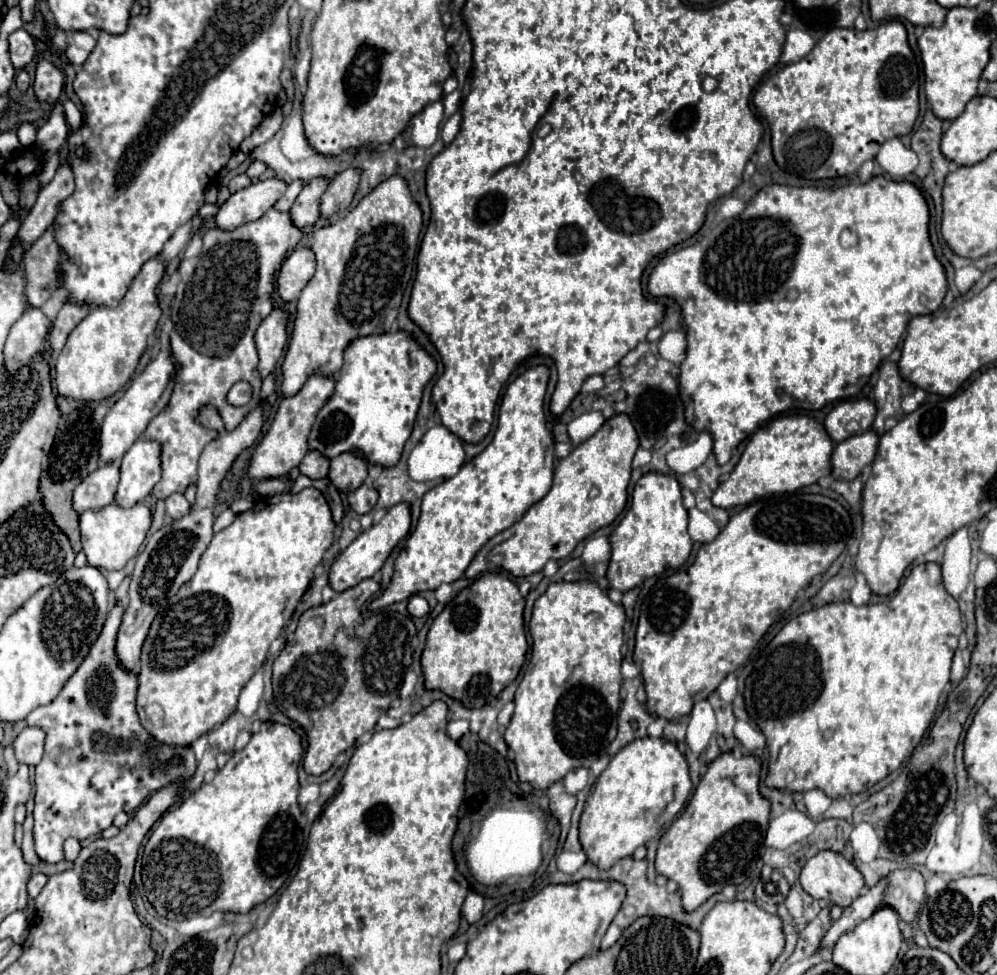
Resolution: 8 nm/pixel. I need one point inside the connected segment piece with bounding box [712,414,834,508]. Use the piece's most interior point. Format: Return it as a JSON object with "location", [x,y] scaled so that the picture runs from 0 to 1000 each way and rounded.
{"location":[792,464]}

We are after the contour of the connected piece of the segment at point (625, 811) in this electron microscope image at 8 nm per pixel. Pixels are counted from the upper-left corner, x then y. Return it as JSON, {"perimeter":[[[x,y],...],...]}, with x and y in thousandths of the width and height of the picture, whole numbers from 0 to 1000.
{"perimeter":[[[642,757],[626,765],[612,779],[608,790],[600,796],[598,810],[594,818],[588,823],[582,839],[582,866],[590,878],[590,884],[598,886],[598,890],[612,890],[620,882],[634,878],[640,868],[646,868],[666,847],[668,831],[670,831],[670,843],[678,839],[678,835],[682,833],[682,829],[686,827],[692,814],[692,808],[694,802],[692,802],[688,777],[682,773],[682,769],[676,763],[664,757]]]}

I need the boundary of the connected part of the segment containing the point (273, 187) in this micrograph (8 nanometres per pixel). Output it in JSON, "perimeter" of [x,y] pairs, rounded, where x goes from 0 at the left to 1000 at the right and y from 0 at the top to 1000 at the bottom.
{"perimeter":[[[279,183],[255,187],[245,195],[235,197],[227,209],[215,222],[215,228],[221,236],[233,236],[241,230],[259,226],[277,205],[287,197],[287,189]]]}

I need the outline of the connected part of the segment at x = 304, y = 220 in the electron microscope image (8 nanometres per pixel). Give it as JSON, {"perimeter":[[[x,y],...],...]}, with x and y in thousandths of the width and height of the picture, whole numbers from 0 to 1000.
{"perimeter":[[[317,183],[309,191],[305,191],[305,195],[297,203],[295,211],[291,213],[291,226],[293,226],[293,230],[297,230],[297,234],[305,236],[305,234],[315,232],[315,228],[317,228],[317,224],[321,219],[319,217],[321,201],[325,199],[329,189],[331,187],[325,185],[325,183]]]}

